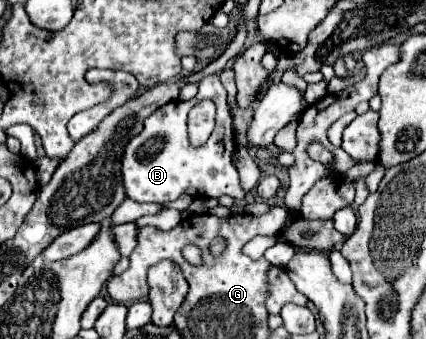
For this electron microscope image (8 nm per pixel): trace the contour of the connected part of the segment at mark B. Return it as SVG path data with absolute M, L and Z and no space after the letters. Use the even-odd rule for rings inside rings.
M216 74L204 76L200 80L198 94L192 100L188 102L174 100L158 108L154 114L146 118L144 130L126 144L122 154L122 182L126 198L136 202L166 204L180 198L186 192L190 196L208 196L208 198L218 198L222 194L228 194L234 200L242 200L238 170L232 164L234 150L236 144L234 144L230 110L226 102L226 90ZM202 100L212 100L216 104L216 128L204 146L192 148L188 142L186 120L190 108L194 108ZM226 122L228 122L228 144L226 144Z

